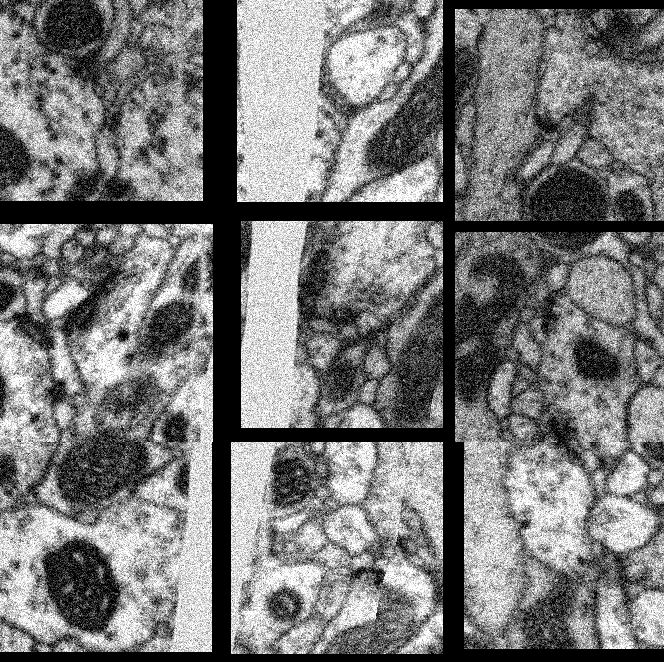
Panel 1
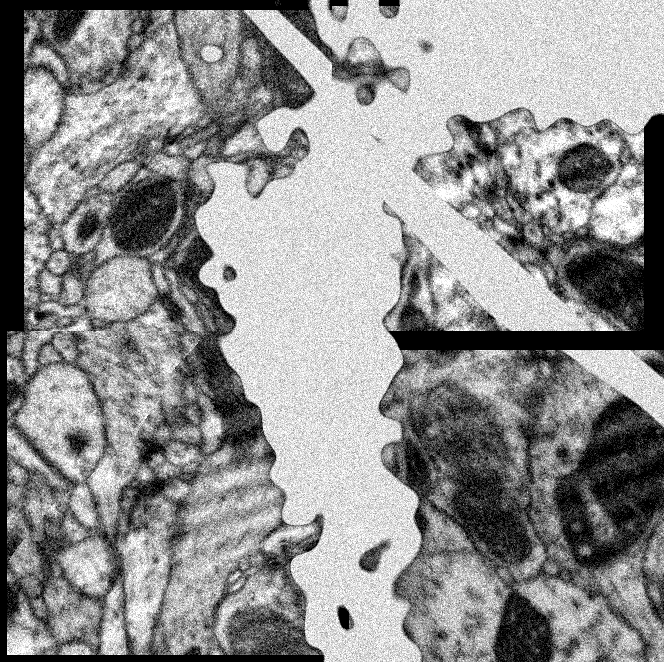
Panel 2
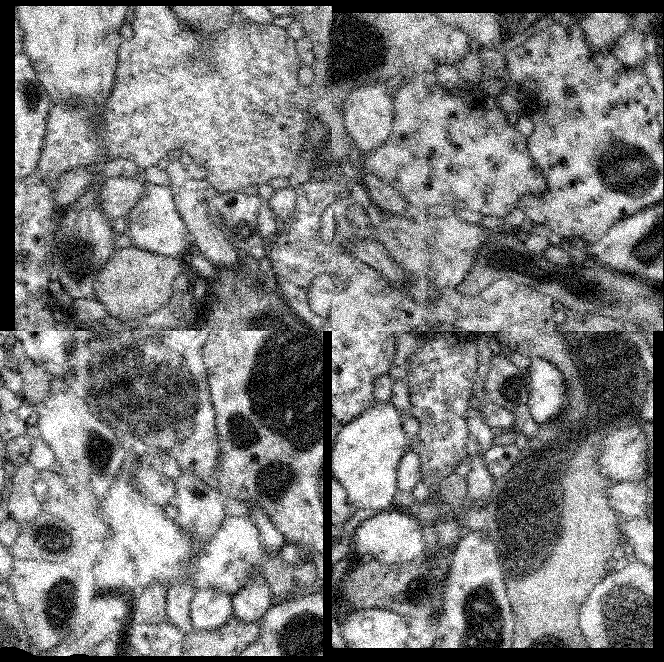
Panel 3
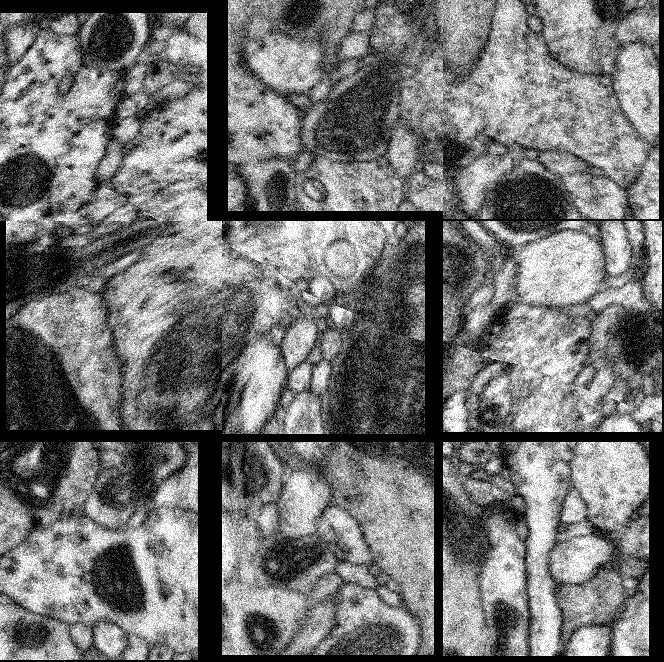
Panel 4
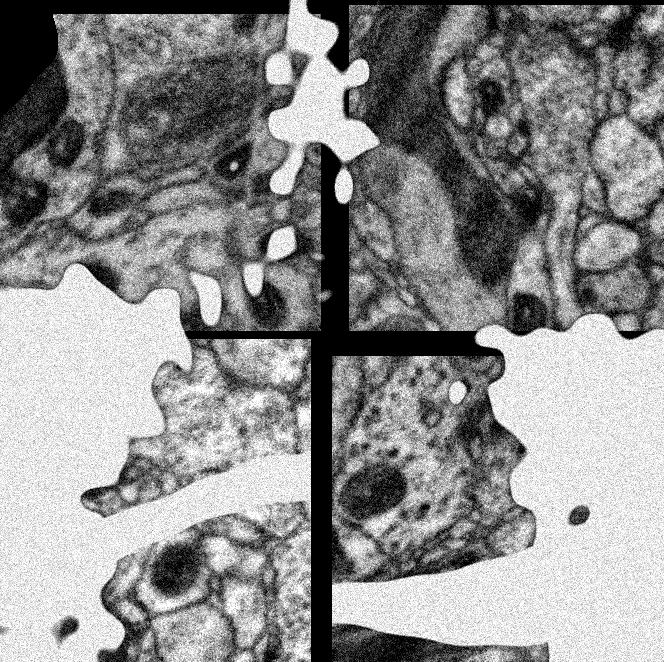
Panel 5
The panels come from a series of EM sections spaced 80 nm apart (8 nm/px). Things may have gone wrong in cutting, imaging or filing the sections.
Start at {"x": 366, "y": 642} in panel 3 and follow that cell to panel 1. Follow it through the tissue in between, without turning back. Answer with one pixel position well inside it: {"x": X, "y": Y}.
{"x": 655, "y": 615}

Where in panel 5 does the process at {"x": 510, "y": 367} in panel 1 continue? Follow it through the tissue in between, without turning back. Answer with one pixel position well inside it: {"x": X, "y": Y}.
{"x": 458, "y": 88}

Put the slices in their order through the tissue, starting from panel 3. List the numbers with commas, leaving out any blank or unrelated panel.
3, 5, 4, 2, 1

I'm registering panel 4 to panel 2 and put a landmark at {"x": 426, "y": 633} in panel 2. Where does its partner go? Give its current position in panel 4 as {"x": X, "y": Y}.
{"x": 230, "y": 614}

